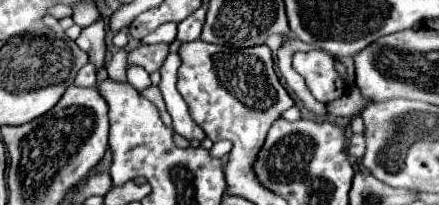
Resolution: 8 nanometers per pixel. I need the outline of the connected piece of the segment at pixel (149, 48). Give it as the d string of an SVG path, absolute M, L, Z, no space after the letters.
M157 43L157 45L139 45L133 51L129 51L127 67L143 67L147 73L155 73L161 69L163 61L169 55L169 45Z

